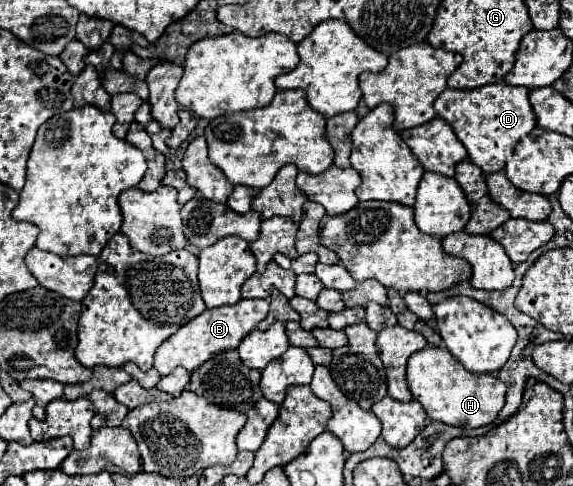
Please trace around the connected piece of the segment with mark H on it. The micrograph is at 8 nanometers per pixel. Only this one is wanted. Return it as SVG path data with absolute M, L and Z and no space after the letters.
M424 347L408 359L408 387L426 415L454 427L482 427L496 419L504 407L506 385L490 373L470 373L446 347Z

